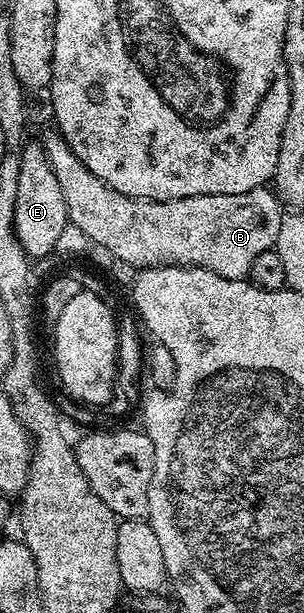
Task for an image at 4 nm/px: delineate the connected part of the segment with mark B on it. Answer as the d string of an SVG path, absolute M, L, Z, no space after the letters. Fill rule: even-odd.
M52 133L43 139L45 156L55 173L55 181L59 181L59 189L63 189L63 201L67 205L70 223L74 223L83 233L87 233L90 244L109 251L112 257L130 262L136 269L147 267L206 267L209 271L219 273L219 277L228 279L244 279L251 269L251 261L259 257L259 253L274 250L277 234L283 214L283 204L268 186L251 189L251 193L235 193L234 195L204 195L203 197L187 197L186 199L168 199L160 203L154 199L136 199L127 197L111 185L99 181L69 146L60 134Z

